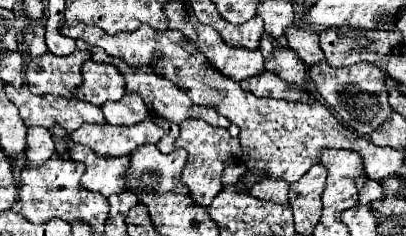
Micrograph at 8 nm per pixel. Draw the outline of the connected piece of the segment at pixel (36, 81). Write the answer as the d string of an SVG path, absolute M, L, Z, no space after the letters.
M76 50L68 56L46 52L42 58L30 60L26 66L26 84L34 94L58 94L72 98L72 88L80 84L80 68L90 52Z

